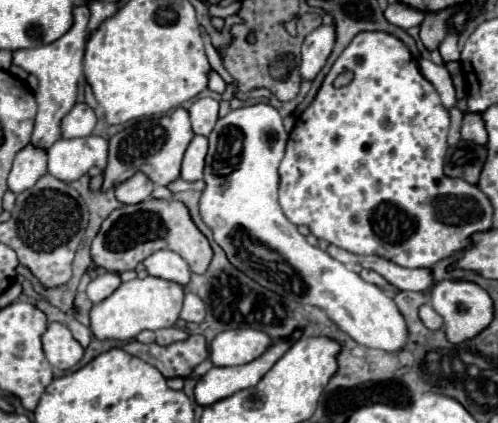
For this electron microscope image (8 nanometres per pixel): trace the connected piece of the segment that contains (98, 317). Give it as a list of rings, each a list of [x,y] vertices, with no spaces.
[[[146,276],[142,280],[134,278],[130,282],[122,282],[112,296],[108,296],[104,302],[96,304],[90,310],[90,328],[92,334],[100,340],[112,338],[128,342],[136,338],[136,334],[142,330],[160,330],[174,326],[182,310],[182,302],[184,302],[184,288],[180,284],[154,276]]]

